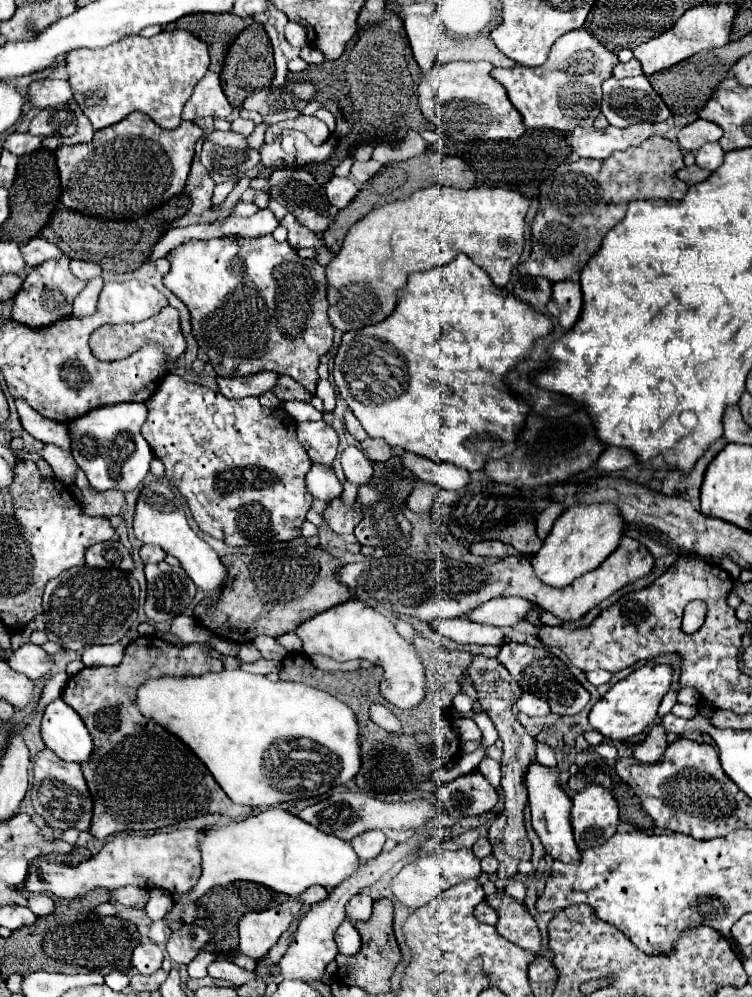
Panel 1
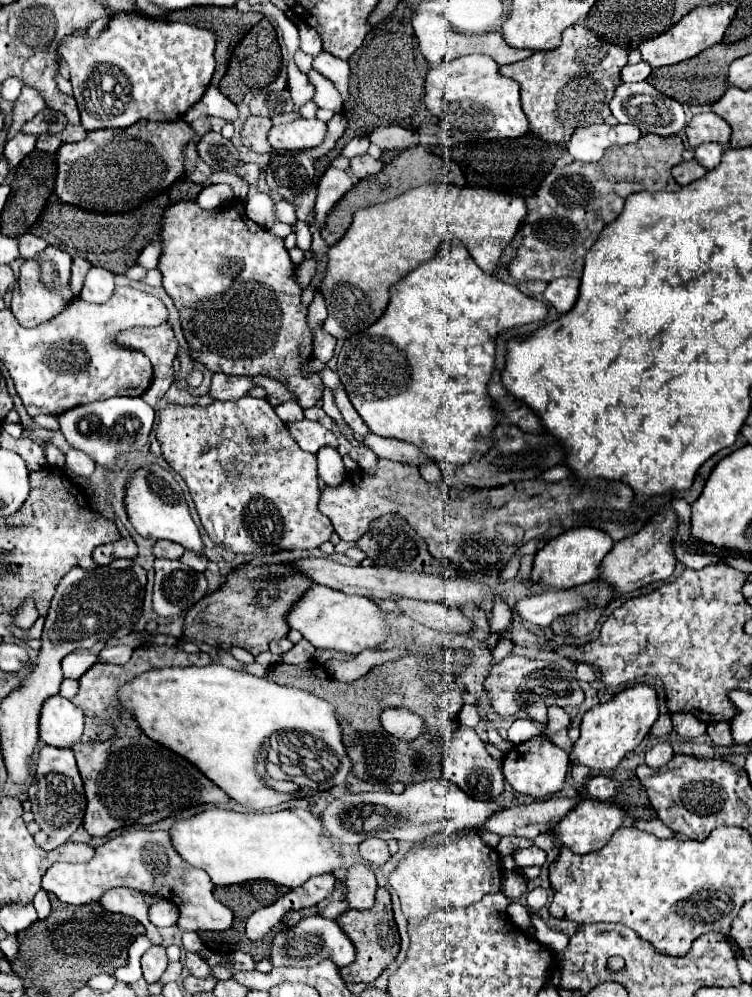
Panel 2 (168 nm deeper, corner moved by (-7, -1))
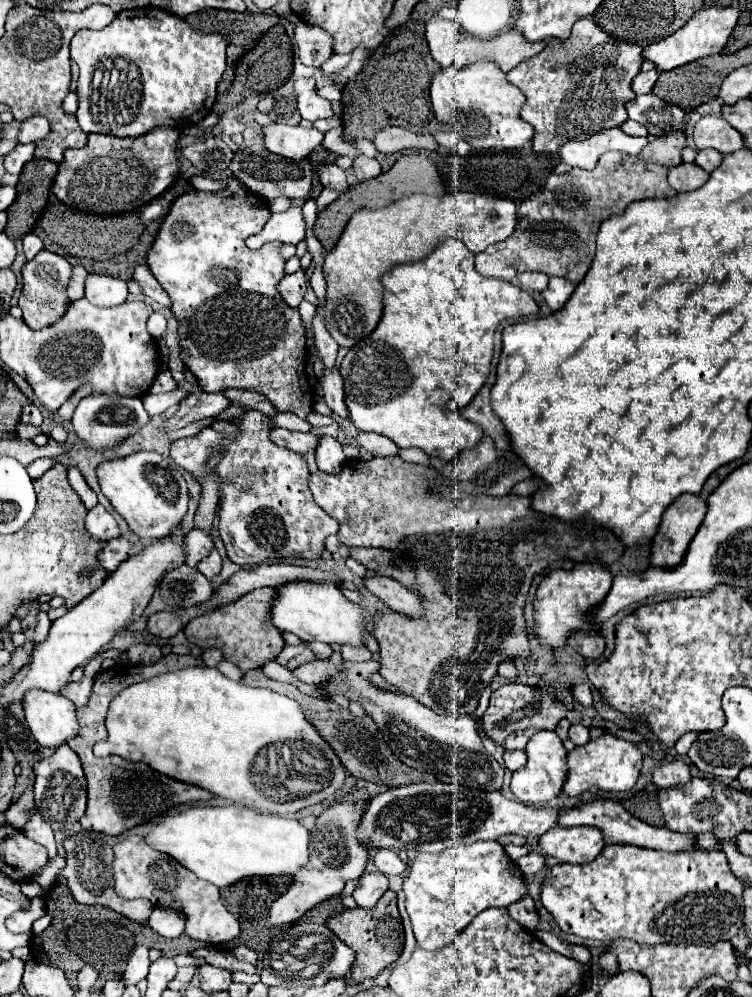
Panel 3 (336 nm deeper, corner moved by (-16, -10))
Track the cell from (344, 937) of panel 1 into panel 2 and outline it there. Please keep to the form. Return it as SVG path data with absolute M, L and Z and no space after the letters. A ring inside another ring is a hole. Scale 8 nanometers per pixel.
M321 915L305 917L297 925L279 931L269 947L269 961L273 967L313 967L325 959L333 961L337 967L345 967L355 959L355 947L333 919Z

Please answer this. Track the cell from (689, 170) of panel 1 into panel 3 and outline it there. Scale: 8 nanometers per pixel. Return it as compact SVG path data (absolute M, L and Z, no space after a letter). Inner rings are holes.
M686 162L672 168L668 174L668 182L676 192L696 190L696 188L704 186L708 182L708 178L710 178L710 174L706 170L702 170L696 164L686 164Z

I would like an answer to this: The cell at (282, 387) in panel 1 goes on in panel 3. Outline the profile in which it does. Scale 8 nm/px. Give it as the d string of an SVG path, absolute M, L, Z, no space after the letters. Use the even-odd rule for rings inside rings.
M224 390L224 394L232 400L232 402L238 402L242 406L246 406L246 410L260 410L268 416L276 416L278 410L272 408L272 402L268 402L264 398L264 394L258 394L258 392L250 392L250 390Z

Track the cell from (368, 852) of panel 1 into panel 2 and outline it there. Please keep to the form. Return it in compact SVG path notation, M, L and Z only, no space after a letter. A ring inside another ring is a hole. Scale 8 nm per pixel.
M371 837L371 839L363 841L359 845L359 855L365 861L373 863L373 865L383 865L383 863L387 863L391 859L391 853L387 849L387 843L383 839L377 839L377 837Z

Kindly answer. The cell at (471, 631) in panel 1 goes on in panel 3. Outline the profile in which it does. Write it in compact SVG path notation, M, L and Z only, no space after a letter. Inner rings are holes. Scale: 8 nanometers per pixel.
M374 576L374 578L366 578L364 586L392 610L396 610L408 618L424 616L422 600L414 592L410 592L402 584L398 584L396 580L384 578L384 576Z

